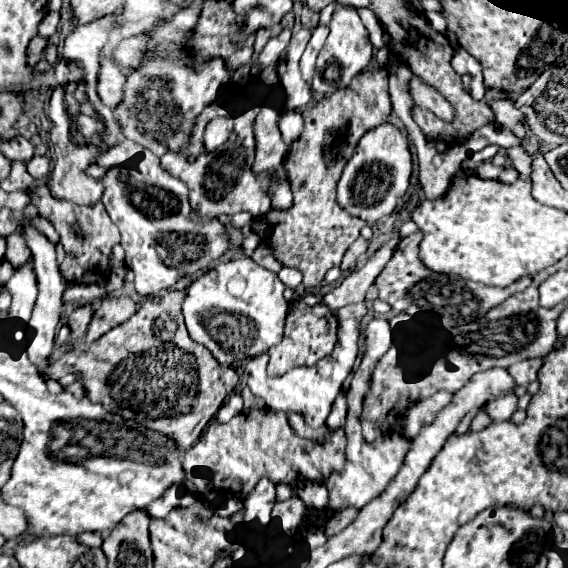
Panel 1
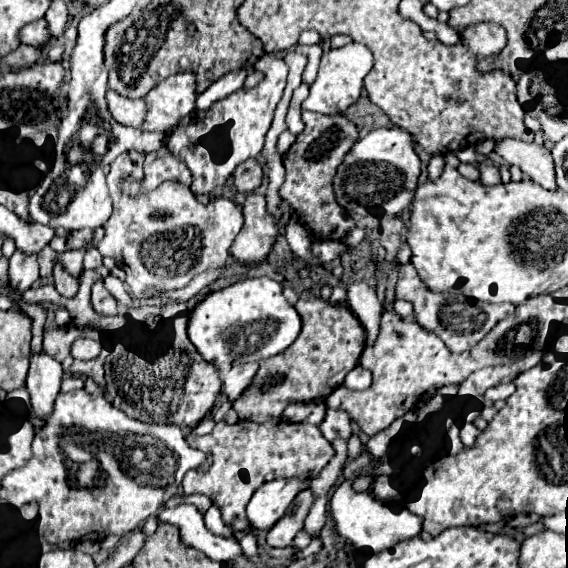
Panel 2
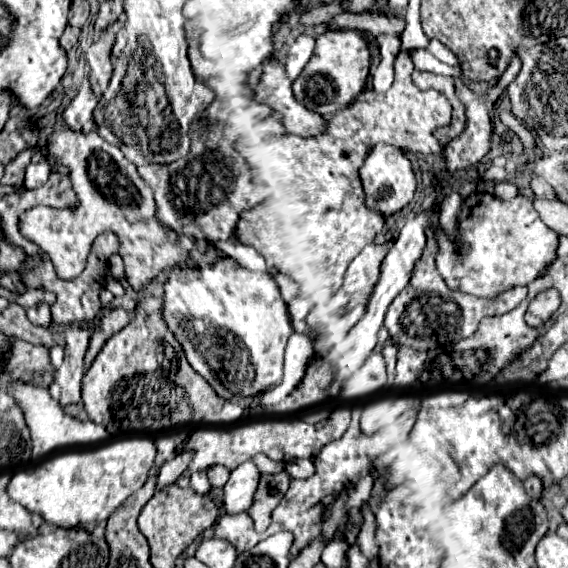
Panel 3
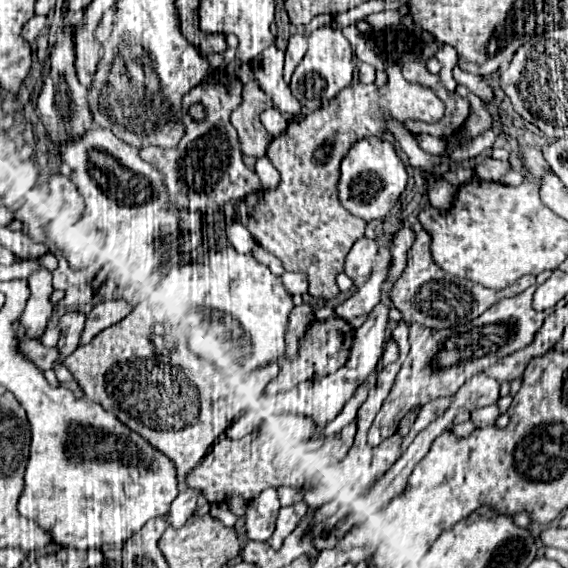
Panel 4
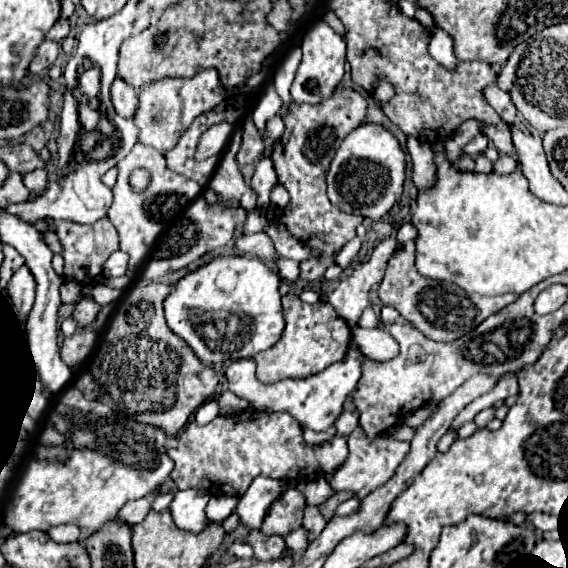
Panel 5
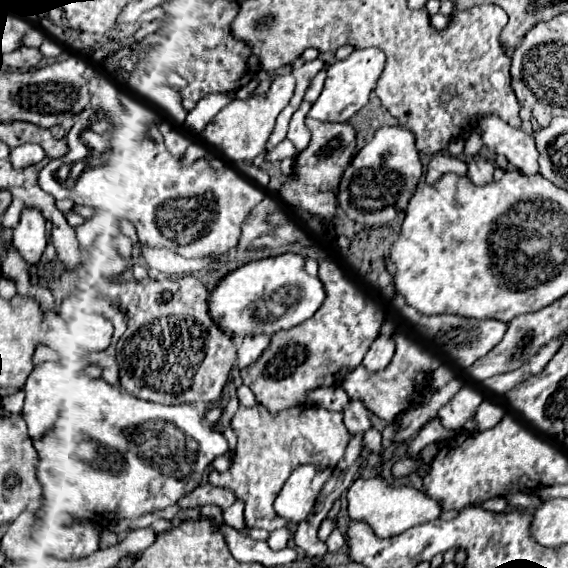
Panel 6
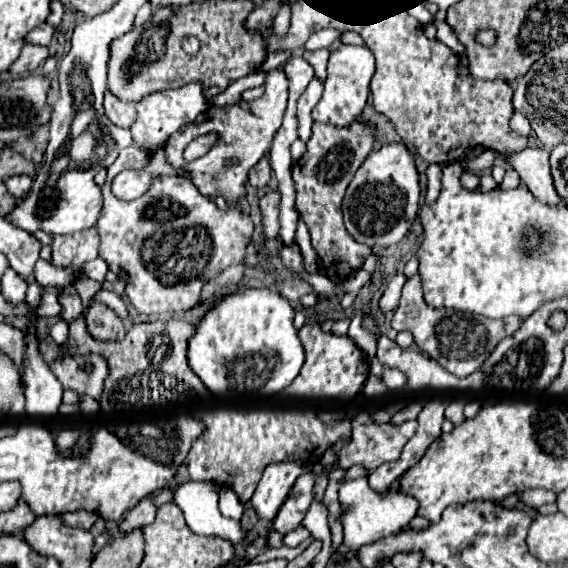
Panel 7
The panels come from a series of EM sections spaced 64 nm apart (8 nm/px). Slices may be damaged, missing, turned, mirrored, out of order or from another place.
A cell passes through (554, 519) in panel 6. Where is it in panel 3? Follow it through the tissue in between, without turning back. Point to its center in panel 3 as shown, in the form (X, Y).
(556, 558)

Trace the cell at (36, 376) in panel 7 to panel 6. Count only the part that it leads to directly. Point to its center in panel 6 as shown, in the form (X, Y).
(45, 386)

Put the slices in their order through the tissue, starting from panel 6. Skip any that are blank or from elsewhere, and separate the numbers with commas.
6, 2, 7, 5, 1, 4, 3

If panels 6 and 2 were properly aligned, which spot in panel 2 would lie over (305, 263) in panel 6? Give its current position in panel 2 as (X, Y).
(285, 291)

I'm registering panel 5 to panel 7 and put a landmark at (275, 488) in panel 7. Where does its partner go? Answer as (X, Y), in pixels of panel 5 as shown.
(267, 500)

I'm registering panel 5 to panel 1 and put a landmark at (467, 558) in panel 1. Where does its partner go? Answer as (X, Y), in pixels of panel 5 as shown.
(455, 556)

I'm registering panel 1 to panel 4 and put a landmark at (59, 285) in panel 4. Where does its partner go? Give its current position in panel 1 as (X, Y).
(65, 282)

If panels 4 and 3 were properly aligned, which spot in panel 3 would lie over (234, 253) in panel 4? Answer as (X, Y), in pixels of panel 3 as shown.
(243, 272)

